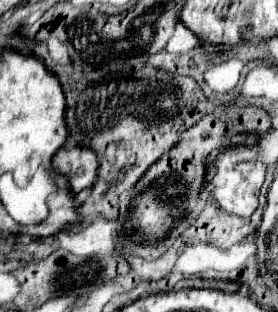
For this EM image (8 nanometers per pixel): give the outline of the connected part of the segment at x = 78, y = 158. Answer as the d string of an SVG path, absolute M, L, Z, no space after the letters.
M61 148L53 158L55 170L69 178L69 186L75 194L85 190L95 182L97 176L97 156L91 148Z

